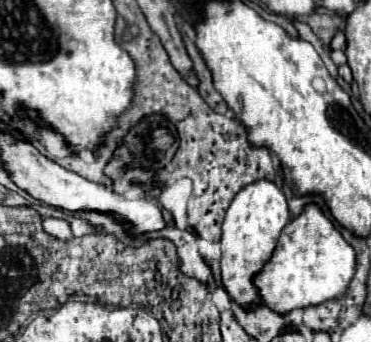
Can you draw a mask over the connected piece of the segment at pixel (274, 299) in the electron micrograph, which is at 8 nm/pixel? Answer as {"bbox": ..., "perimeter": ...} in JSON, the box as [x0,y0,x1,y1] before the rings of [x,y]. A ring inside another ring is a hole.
{"bbox":[254,204,354,314],"perimeter":[[[306,204],[304,210],[284,226],[272,260],[260,274],[256,274],[254,284],[270,310],[288,314],[296,308],[308,308],[344,296],[354,272],[354,248],[344,240],[318,204]]]}

